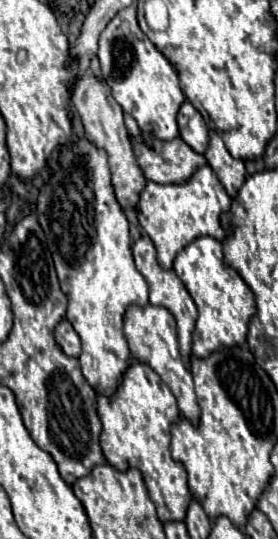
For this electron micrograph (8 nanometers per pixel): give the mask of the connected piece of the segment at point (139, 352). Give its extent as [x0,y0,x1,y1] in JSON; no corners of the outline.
[124,305,198,421]

